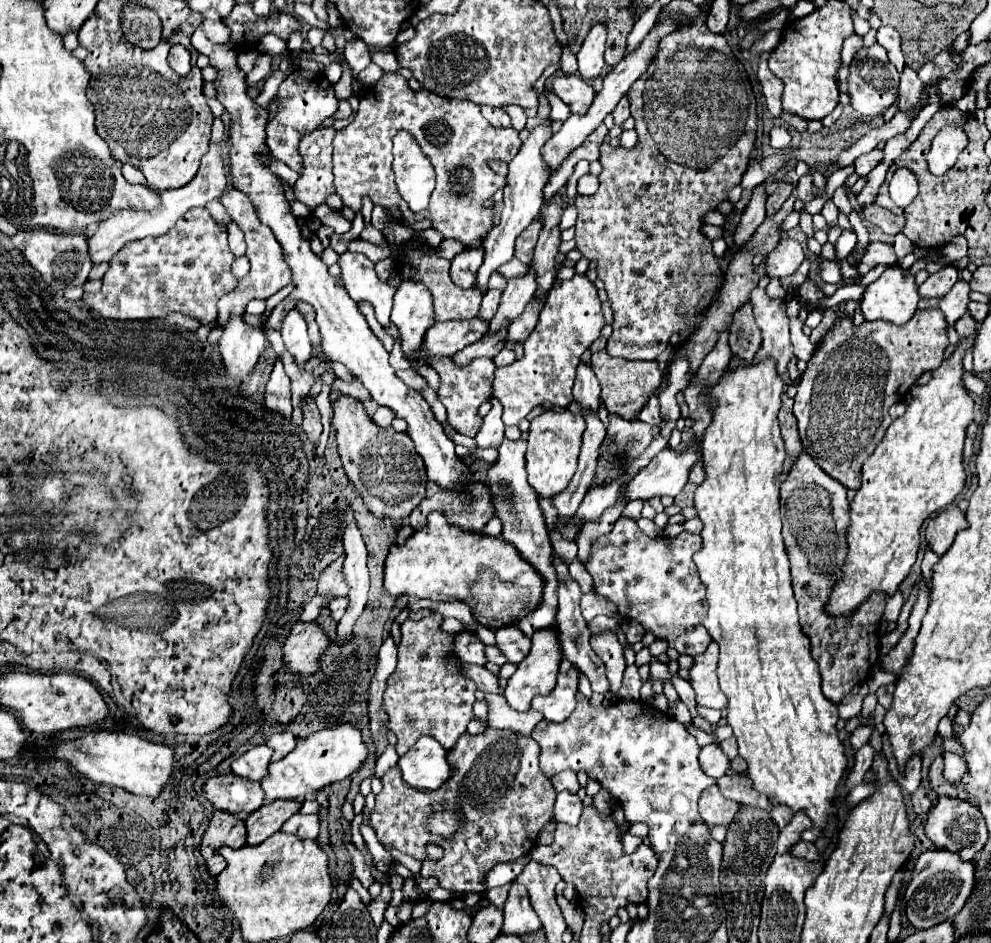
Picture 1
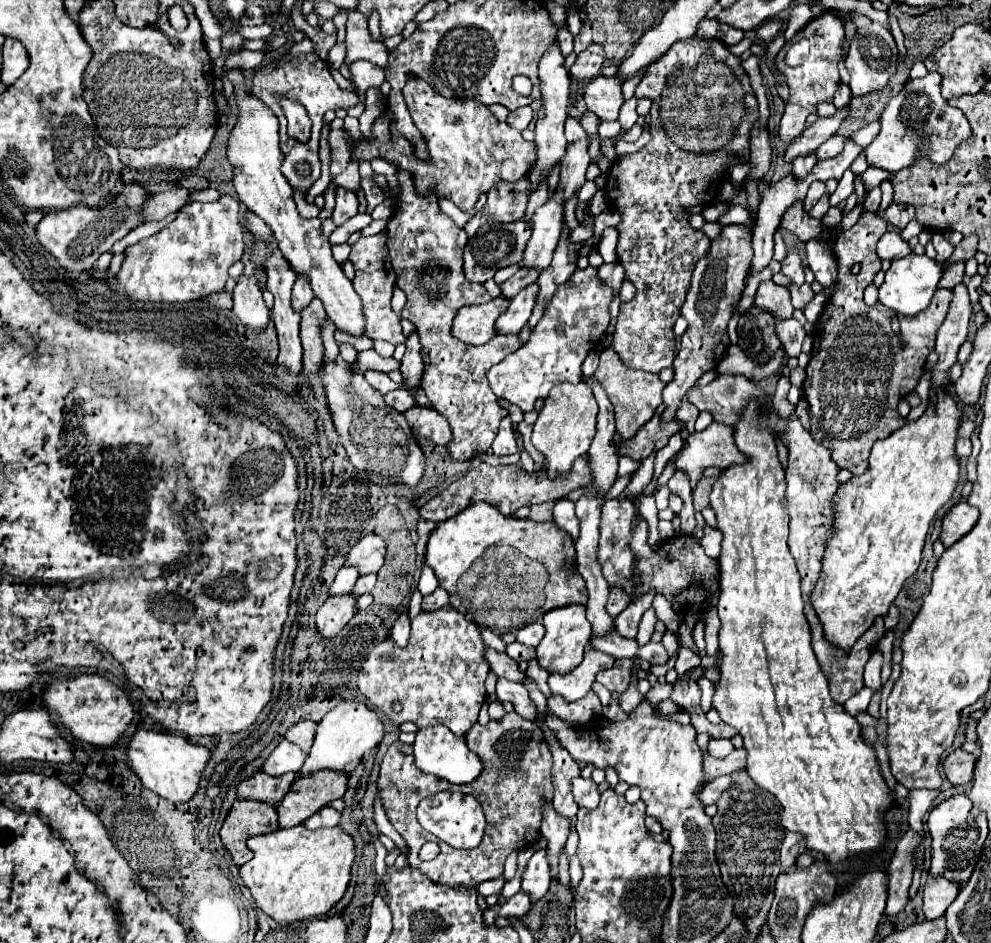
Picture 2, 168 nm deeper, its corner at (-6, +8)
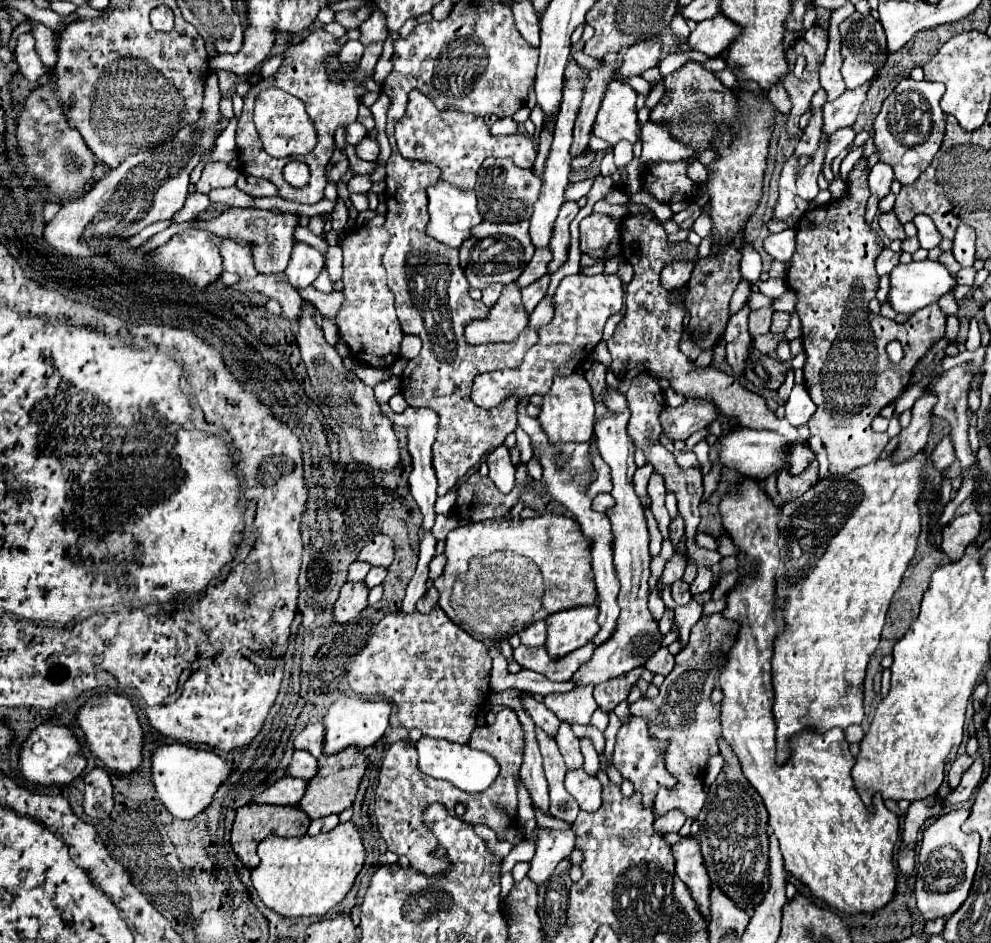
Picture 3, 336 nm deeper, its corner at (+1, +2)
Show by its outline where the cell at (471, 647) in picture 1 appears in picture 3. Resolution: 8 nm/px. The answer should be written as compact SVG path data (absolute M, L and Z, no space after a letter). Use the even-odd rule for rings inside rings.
M526 691L520 693L520 701L522 701L524 711L532 717L532 721L534 721L538 727L542 727L550 737L554 737L554 733L556 733L556 729L558 729L558 725L560 725L558 717L556 717L552 711L548 711L544 703L536 701L536 699L534 699L530 693L526 693Z

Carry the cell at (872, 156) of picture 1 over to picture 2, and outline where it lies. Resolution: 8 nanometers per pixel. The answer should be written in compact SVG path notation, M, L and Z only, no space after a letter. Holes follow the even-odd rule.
M927 73L921 79L909 79L903 89L891 97L881 115L881 133L865 153L869 165L897 173L899 169L913 165L919 155L925 155L933 163L949 161L955 147L967 141L969 135L971 127L965 115L951 107L941 95L941 75Z

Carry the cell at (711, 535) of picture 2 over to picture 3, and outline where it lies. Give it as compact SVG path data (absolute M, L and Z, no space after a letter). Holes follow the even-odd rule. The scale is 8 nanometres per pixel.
M698 567L698 575L694 579L694 583L690 585L692 595L700 595L704 591L708 591L712 585L712 571L708 567Z

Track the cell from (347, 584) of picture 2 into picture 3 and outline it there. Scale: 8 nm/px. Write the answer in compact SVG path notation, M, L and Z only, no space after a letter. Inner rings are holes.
M354 561L354 563L350 565L350 569L348 569L348 577L346 577L346 581L352 581L352 583L362 581L362 579L366 577L366 573L368 573L368 571L370 571L370 565L368 565L368 563Z

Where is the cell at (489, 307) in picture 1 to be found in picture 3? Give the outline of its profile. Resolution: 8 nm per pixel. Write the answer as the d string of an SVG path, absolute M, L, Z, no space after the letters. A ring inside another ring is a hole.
M542 249L542 251L534 251L532 261L526 265L526 269L522 271L522 275L514 281L520 289L528 287L530 283L534 283L536 279L540 279L542 275L546 275L546 263L550 263L550 249Z

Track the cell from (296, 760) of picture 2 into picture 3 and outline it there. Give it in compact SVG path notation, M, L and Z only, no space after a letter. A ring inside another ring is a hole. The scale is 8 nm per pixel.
M294 751L292 761L290 761L288 769L286 769L286 775L288 777L300 777L300 779L306 781L308 777L314 777L314 775L310 775L314 771L318 771L318 759L312 757L306 751ZM298 773L302 773L302 775L298 775Z

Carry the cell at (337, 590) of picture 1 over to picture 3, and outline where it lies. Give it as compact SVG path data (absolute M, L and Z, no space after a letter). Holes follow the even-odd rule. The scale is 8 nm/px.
M376 535L370 543L362 547L356 561L366 561L372 567L388 567L394 559L394 543L386 535Z

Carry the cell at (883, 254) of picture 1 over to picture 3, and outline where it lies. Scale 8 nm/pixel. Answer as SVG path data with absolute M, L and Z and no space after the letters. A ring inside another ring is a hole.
M884 247L876 259L876 273L888 275L898 265L898 259L900 259L900 253L894 253L890 247Z

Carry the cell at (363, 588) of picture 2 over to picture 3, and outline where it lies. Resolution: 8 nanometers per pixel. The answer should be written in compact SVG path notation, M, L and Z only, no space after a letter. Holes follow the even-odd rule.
M372 567L372 569L368 571L366 579L364 579L364 585L366 585L368 589L372 589L372 587L380 585L384 577L386 577L386 569L382 569L382 567Z

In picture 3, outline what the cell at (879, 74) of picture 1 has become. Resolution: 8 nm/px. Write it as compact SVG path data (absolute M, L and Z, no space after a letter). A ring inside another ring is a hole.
M854 13L846 21L840 23L840 35L842 35L842 77L846 83L846 89L856 89L866 83L870 83L878 69L882 67L884 59L888 57L886 49L886 35L882 31L882 25L872 15L860 15Z

